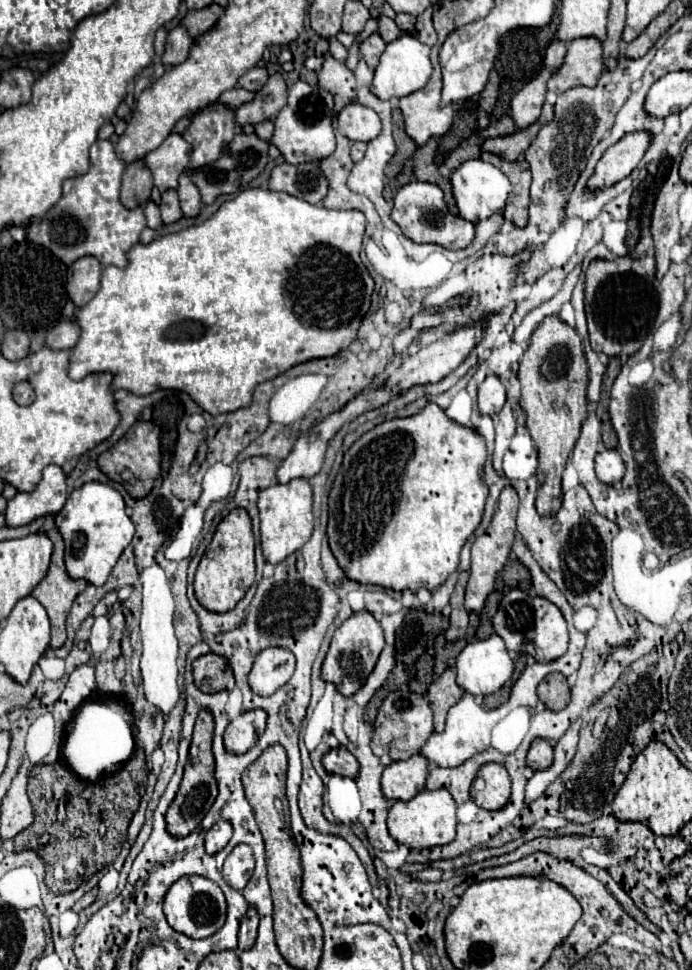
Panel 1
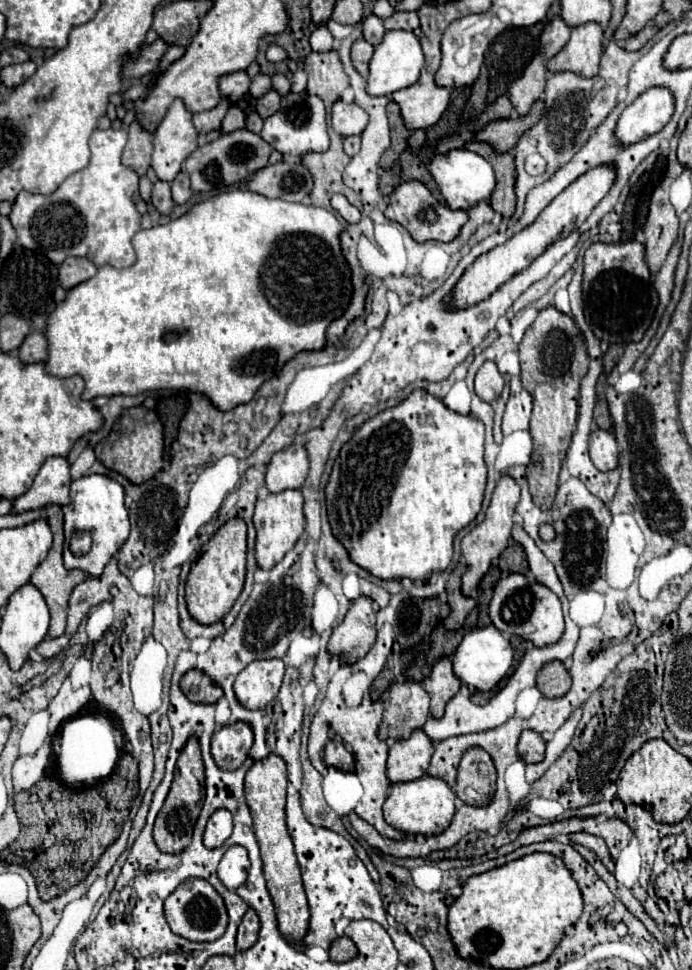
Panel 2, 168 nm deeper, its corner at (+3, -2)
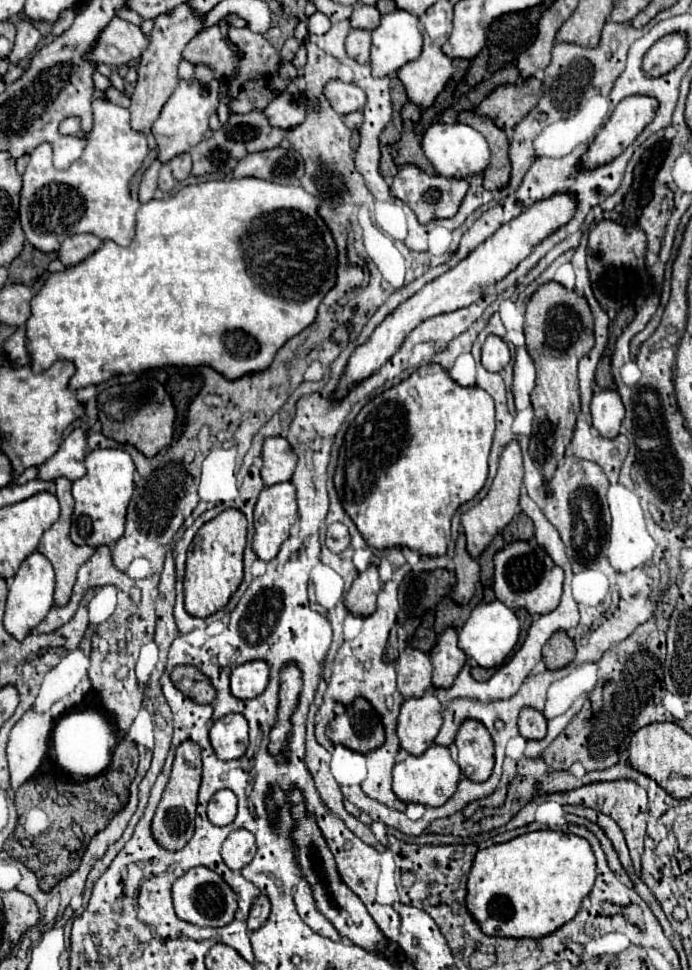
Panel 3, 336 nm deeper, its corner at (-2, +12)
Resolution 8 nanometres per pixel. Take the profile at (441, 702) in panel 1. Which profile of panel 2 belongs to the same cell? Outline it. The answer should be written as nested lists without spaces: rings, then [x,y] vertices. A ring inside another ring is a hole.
[[[441,658],[433,666],[431,674],[423,680],[423,688],[431,696],[431,714],[433,714],[433,718],[441,718],[443,716],[445,704],[459,692],[459,686],[461,686],[461,682],[453,674],[451,660],[449,658]]]

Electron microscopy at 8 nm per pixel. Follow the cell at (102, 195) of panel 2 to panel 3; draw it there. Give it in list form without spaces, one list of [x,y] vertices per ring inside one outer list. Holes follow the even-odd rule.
[[[94,100],[92,116],[94,122],[88,134],[82,132],[78,116],[60,122],[60,134],[74,138],[86,136],[80,160],[68,170],[54,168],[50,142],[42,142],[34,148],[24,170],[24,186],[20,192],[22,230],[26,240],[42,252],[58,252],[66,236],[80,232],[92,232],[100,240],[114,240],[120,246],[128,246],[134,238],[134,216],[140,202],[130,196],[128,182],[148,154],[146,134],[132,130],[130,112],[110,100]]]

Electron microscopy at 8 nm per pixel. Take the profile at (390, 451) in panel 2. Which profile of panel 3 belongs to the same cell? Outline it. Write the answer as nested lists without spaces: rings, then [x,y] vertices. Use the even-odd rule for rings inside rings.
[[[430,362],[422,368],[418,368],[416,372],[412,372],[400,384],[396,384],[390,390],[384,390],[382,394],[368,400],[368,404],[358,412],[356,420],[350,424],[350,428],[346,432],[346,440],[344,440],[344,456],[340,456],[338,466],[336,466],[336,474],[334,474],[334,484],[336,484],[338,496],[342,500],[342,506],[348,512],[348,516],[354,520],[354,524],[358,526],[364,540],[378,550],[390,548],[390,546],[398,546],[398,548],[408,546],[412,550],[418,550],[422,556],[442,556],[442,554],[446,554],[446,546],[450,542],[450,518],[452,518],[452,514],[458,510],[458,506],[472,500],[482,490],[482,486],[486,482],[492,436],[494,436],[494,400],[492,400],[492,396],[478,386],[464,388],[464,386],[456,384],[440,364]]]

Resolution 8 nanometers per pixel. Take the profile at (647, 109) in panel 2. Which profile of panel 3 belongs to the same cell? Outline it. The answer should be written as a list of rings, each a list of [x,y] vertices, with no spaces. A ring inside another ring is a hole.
[[[630,96],[630,98],[624,98],[616,106],[616,110],[612,112],[610,120],[596,134],[596,138],[592,140],[588,150],[584,152],[582,162],[580,162],[582,170],[592,170],[594,166],[604,166],[606,162],[612,162],[618,154],[622,154],[636,140],[636,136],[646,128],[646,124],[654,118],[656,106],[658,106],[658,102],[654,98],[650,98],[650,96]]]

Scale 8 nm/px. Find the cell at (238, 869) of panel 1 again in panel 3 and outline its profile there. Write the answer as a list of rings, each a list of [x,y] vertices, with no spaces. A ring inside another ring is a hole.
[[[240,828],[228,834],[222,844],[222,860],[230,870],[242,870],[256,854],[254,834]]]

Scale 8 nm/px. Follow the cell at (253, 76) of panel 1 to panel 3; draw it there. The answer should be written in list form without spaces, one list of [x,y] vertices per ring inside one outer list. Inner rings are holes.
[[[216,24],[194,36],[186,44],[182,58],[192,64],[208,64],[222,80],[230,80],[238,68],[238,58],[224,42],[222,32]]]

